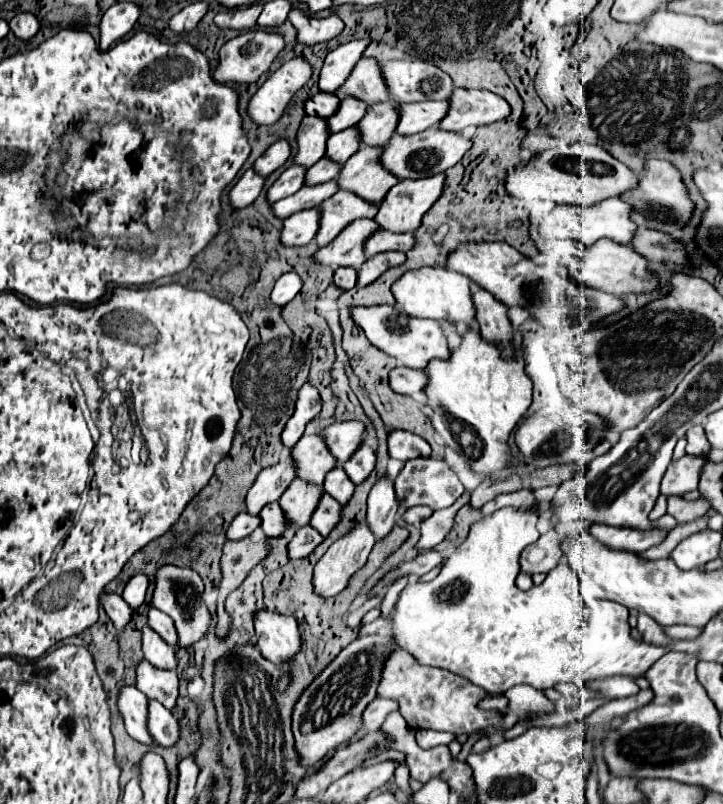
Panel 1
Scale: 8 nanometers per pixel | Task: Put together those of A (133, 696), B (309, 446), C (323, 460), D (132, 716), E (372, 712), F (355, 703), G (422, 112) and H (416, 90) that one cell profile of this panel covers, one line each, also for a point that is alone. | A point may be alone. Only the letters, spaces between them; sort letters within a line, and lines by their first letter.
A D
B C
E
F
G
H

